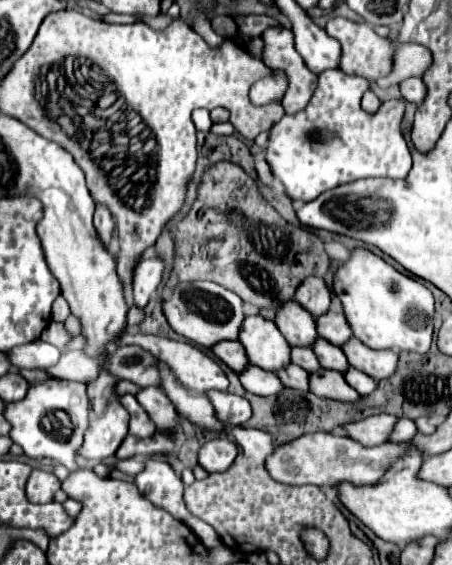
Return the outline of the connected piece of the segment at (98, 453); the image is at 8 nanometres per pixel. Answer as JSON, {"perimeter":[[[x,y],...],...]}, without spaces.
{"perimeter":[[[101,369],[101,375],[95,381],[87,383],[87,393],[91,401],[91,413],[89,413],[89,429],[85,433],[83,447],[79,449],[79,455],[85,459],[93,461],[103,461],[111,455],[115,455],[117,447],[121,445],[123,437],[127,435],[127,423],[129,423],[129,413],[119,405],[119,395],[115,393],[115,383],[117,379],[111,377],[105,369]]]}

